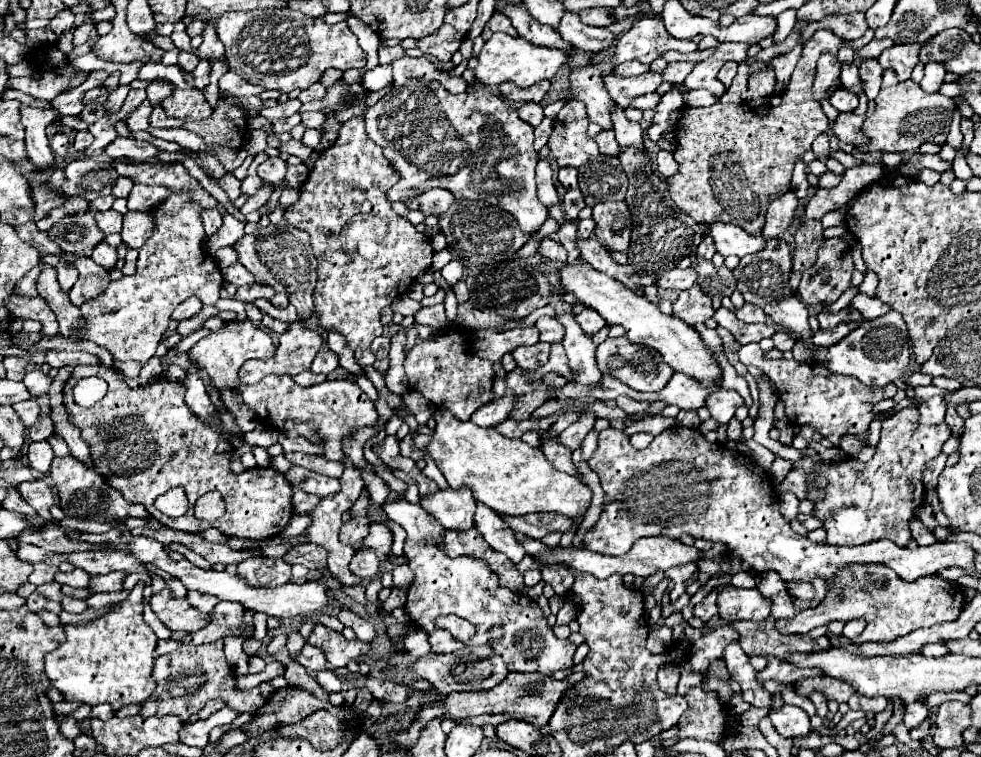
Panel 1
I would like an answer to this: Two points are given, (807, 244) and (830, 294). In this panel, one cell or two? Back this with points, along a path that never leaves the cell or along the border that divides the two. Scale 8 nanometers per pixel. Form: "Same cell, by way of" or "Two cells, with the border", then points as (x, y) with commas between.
Two cells, with the border (801, 274), (804, 271), (807, 271), (815, 263), (815, 260), (817, 259), (818, 249), (822, 246), (822, 243), (824, 242), (825, 238)

